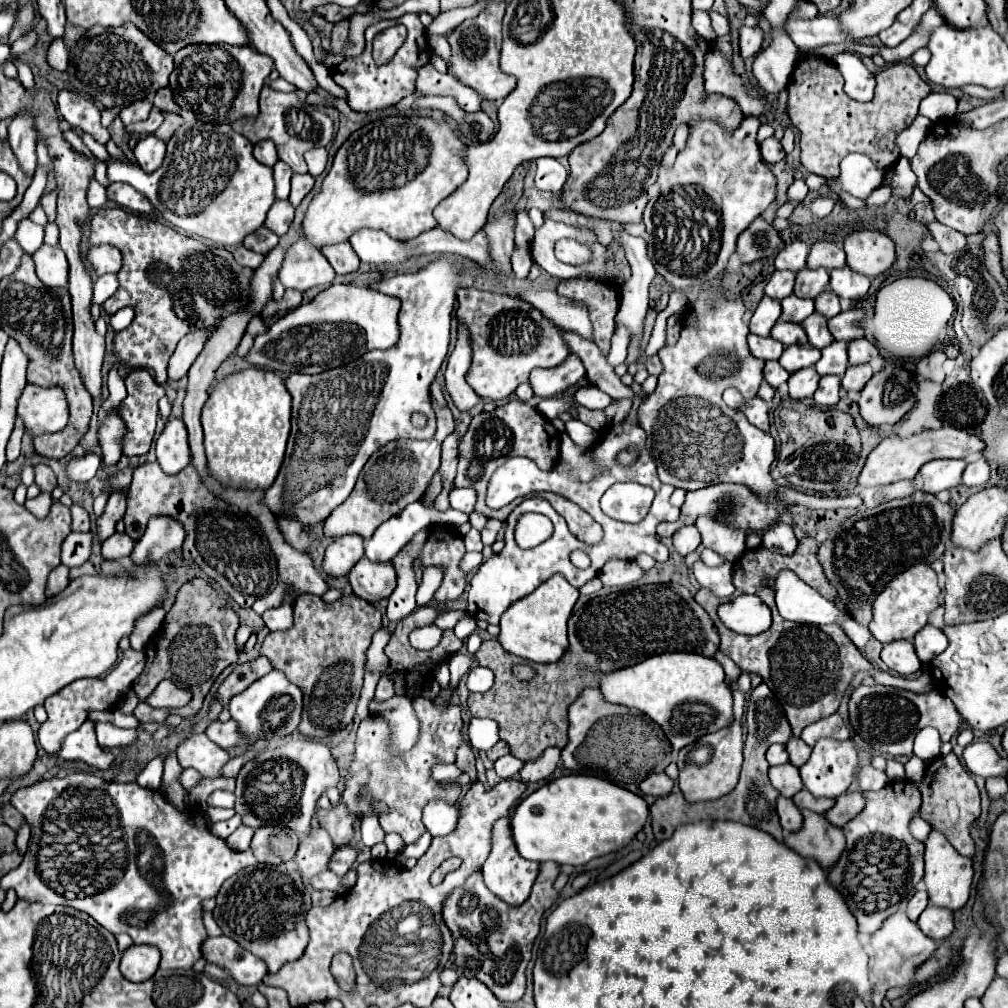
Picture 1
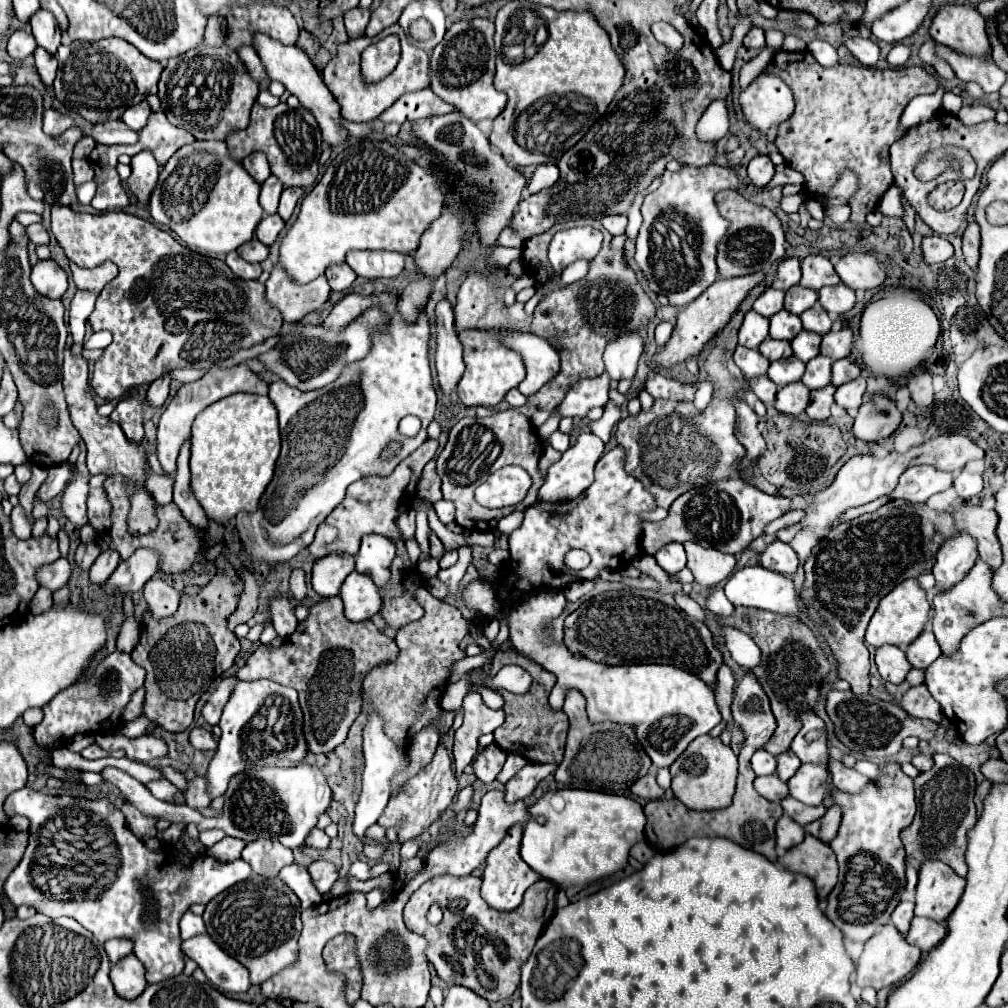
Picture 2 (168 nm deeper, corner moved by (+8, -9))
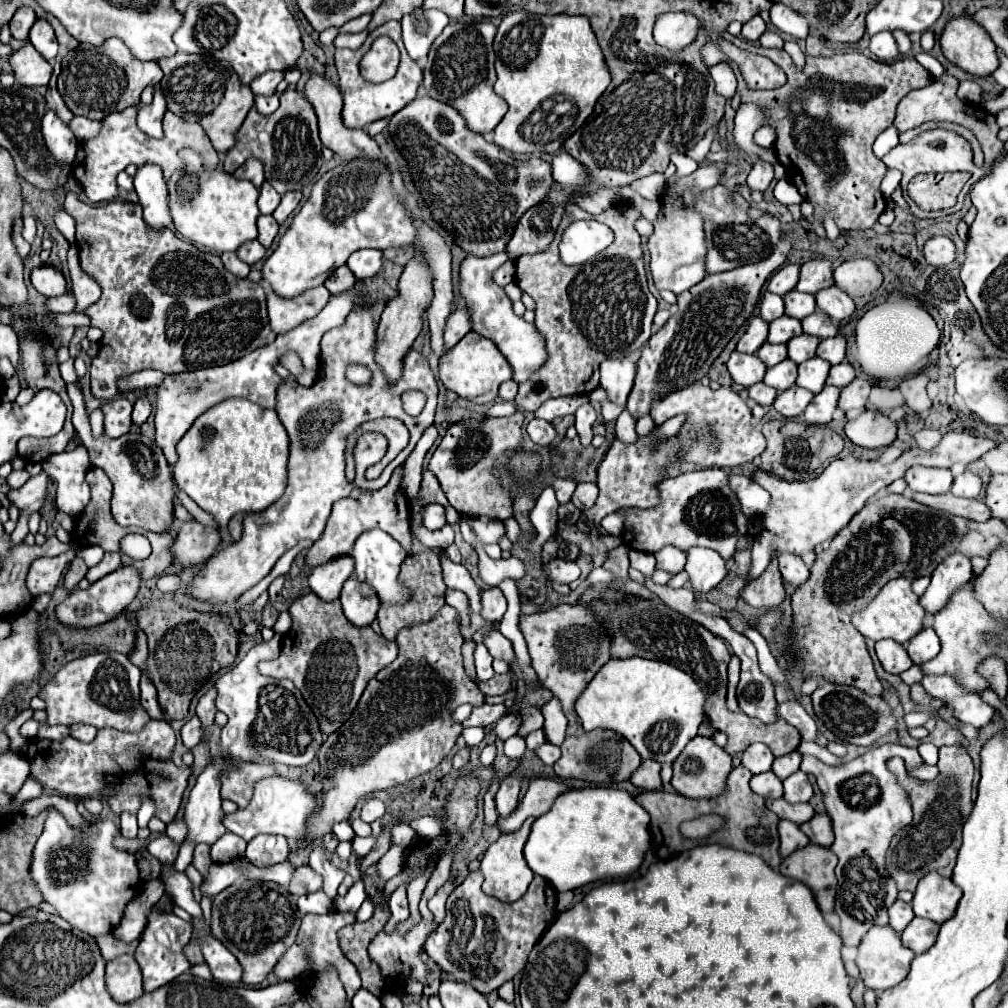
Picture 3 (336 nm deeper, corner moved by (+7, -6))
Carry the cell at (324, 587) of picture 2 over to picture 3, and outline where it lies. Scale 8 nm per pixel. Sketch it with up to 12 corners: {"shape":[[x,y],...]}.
{"shape":[[343,555],[315,567],[311,591],[323,601],[339,597],[353,575],[353,557]]}

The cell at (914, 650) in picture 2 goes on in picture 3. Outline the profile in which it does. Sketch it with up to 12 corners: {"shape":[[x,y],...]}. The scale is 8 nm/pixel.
{"shape":[[931,627],[919,631],[907,653],[921,665],[939,653],[939,637]]}

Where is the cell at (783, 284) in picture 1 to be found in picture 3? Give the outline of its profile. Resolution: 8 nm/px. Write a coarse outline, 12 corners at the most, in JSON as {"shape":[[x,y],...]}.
{"shape":[[763,293],[759,313],[767,323],[783,315],[783,297]]}

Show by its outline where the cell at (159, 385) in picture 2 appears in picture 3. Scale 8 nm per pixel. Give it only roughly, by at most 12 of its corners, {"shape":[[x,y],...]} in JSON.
{"shape":[[141,395],[133,407],[133,423],[141,425],[153,409],[147,395]]}

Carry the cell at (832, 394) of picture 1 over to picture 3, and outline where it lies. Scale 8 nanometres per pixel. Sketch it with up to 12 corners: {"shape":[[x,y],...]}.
{"shape":[[833,385],[813,397],[803,419],[813,425],[831,421],[839,389]]}

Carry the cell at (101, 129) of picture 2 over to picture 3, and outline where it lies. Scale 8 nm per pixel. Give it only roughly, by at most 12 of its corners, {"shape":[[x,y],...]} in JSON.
{"shape":[[73,117],[69,129],[79,141],[99,135],[103,123]]}

